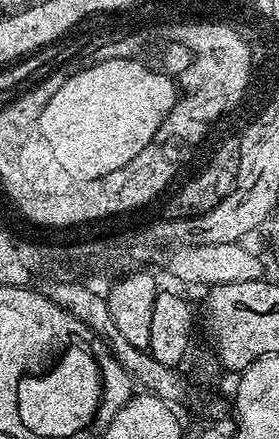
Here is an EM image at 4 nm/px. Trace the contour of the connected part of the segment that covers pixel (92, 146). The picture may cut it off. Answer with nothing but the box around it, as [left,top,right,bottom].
[44,59,177,175]

